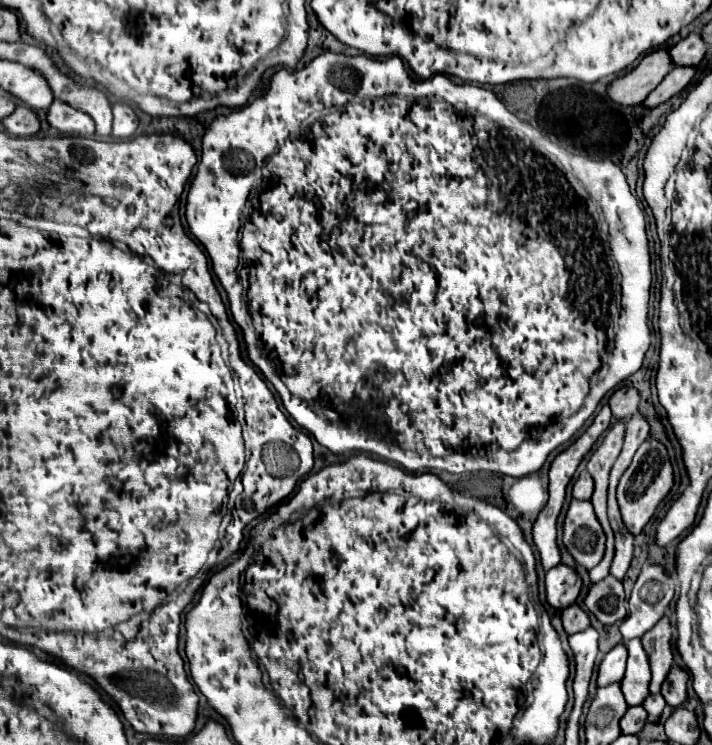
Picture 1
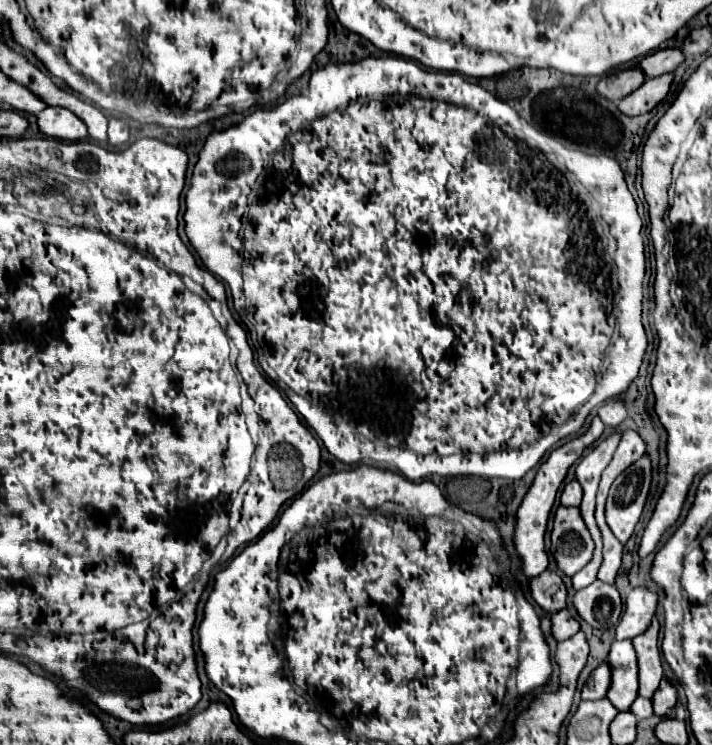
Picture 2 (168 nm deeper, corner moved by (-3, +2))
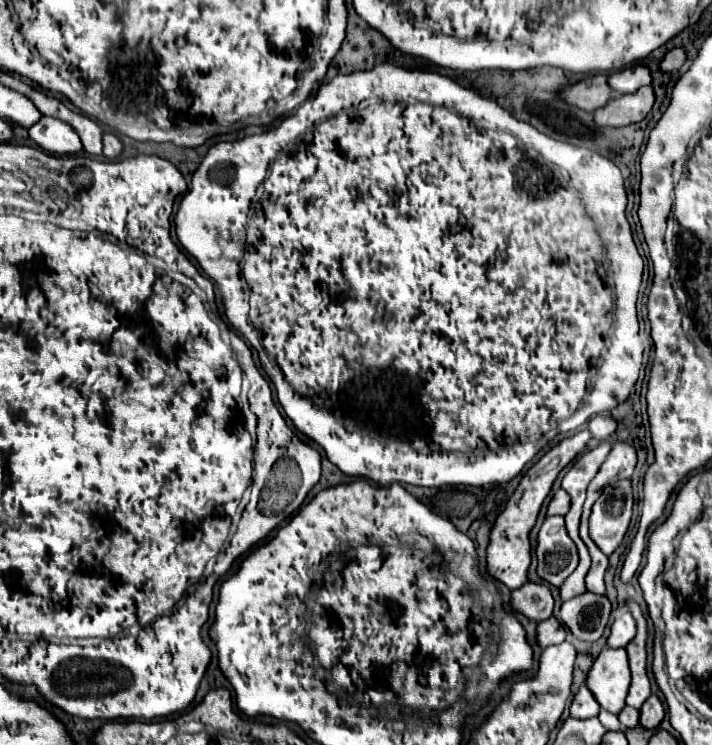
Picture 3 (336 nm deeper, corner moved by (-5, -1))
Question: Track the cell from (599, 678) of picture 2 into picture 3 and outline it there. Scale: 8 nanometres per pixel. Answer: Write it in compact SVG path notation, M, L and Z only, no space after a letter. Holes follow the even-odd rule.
M583 685L577 691L577 695L575 695L569 711L571 711L571 717L587 719L587 717L597 717L599 711L601 711L601 707L597 705L597 699L593 697L593 693L589 693L589 687Z

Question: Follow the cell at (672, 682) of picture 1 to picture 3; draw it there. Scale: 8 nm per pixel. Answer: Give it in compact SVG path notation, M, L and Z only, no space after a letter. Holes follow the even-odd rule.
M651 695L641 707L641 725L645 729L655 729L665 717L665 705L657 695Z

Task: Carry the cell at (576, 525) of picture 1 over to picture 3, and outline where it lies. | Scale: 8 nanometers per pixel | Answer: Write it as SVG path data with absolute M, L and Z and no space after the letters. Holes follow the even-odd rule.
M547 517L537 543L537 575L549 585L561 587L579 565L577 545L565 529L565 517Z

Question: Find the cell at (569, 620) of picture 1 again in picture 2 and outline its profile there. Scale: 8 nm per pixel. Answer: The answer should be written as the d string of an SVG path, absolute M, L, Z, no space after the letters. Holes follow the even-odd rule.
M563 608L551 616L551 634L557 642L571 638L573 634L579 632L579 622L571 614L571 610Z

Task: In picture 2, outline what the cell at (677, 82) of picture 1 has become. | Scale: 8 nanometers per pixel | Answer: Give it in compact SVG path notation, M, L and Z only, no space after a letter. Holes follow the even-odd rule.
M663 74L659 78L651 78L645 80L635 92L631 92L629 96L625 96L617 108L625 114L625 116L641 116L651 112L669 92L673 76L671 74Z

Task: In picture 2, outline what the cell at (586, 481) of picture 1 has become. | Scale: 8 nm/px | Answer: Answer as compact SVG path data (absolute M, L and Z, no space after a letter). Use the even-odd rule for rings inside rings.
M571 480L569 484L565 484L565 488L561 492L561 504L563 506L579 506L581 496L583 496L583 492L579 490L579 482Z

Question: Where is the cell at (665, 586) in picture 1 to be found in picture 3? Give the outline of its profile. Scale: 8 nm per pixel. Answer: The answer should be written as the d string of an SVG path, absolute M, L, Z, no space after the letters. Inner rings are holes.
M627 611L623 613L621 617L617 617L613 621L613 627L611 627L611 635L609 635L609 647L625 647L637 633L637 627L635 627L635 619L633 615Z

